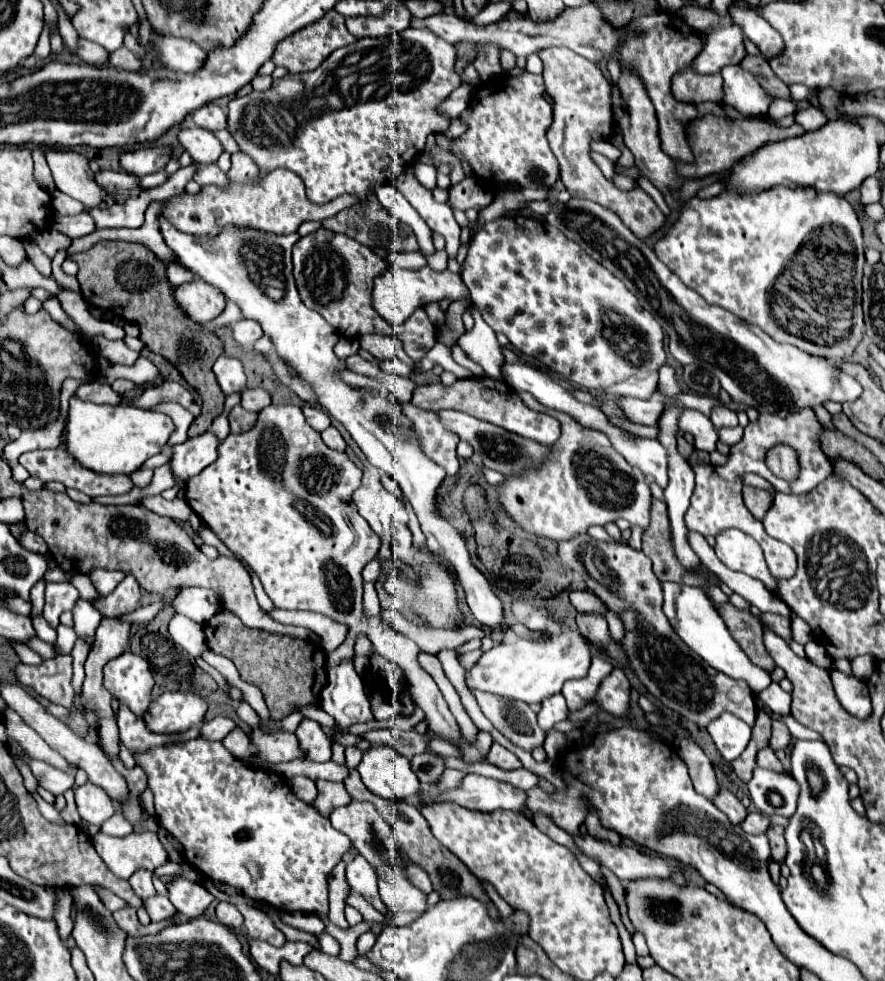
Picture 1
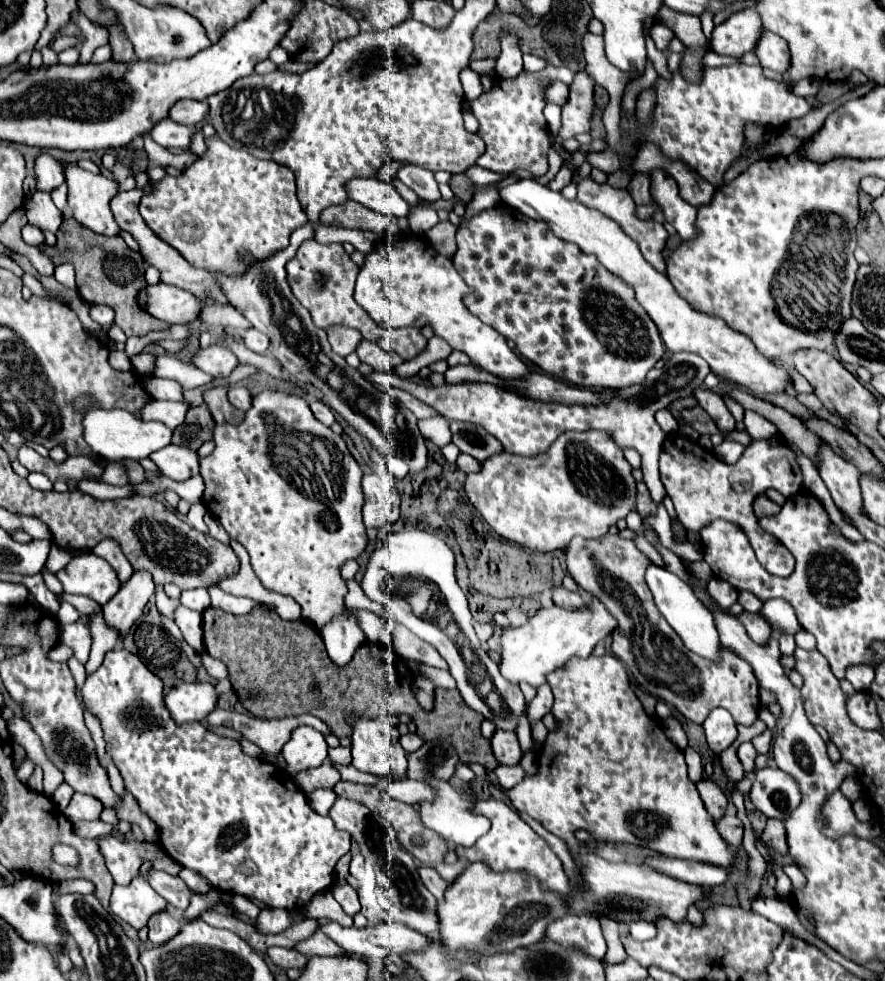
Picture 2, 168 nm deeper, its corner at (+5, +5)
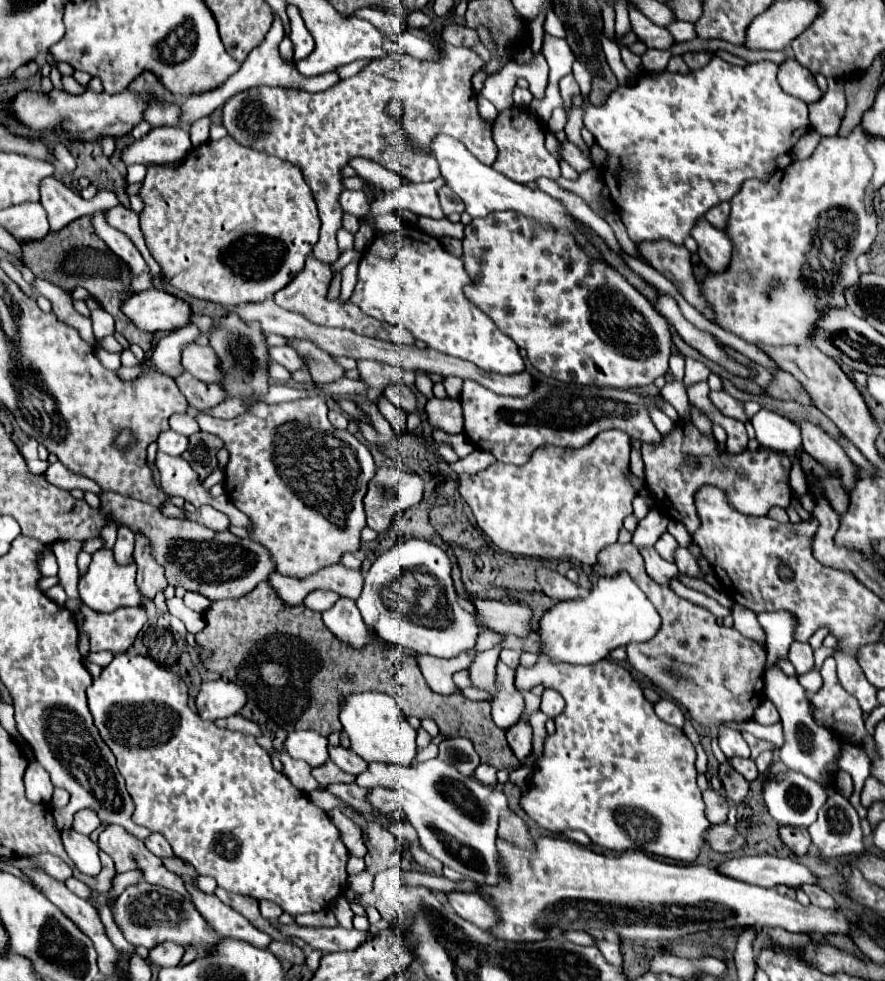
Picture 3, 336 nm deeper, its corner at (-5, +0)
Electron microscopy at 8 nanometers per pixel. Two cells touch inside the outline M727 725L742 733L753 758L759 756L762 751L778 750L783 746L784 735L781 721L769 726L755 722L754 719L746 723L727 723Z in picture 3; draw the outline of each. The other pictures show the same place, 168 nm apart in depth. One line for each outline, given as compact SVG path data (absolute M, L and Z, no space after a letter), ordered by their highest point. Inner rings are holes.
M754 719L746 723L727 723L727 725L735 728L735 730L739 730L741 733L748 732L761 740L767 740L775 746L775 750L783 746L784 735L781 721L776 724L769 724L769 726L755 722Z
M743 732L742 737L750 747L751 757L755 758L760 755L762 751L775 750L775 746L767 740L761 740L753 734Z

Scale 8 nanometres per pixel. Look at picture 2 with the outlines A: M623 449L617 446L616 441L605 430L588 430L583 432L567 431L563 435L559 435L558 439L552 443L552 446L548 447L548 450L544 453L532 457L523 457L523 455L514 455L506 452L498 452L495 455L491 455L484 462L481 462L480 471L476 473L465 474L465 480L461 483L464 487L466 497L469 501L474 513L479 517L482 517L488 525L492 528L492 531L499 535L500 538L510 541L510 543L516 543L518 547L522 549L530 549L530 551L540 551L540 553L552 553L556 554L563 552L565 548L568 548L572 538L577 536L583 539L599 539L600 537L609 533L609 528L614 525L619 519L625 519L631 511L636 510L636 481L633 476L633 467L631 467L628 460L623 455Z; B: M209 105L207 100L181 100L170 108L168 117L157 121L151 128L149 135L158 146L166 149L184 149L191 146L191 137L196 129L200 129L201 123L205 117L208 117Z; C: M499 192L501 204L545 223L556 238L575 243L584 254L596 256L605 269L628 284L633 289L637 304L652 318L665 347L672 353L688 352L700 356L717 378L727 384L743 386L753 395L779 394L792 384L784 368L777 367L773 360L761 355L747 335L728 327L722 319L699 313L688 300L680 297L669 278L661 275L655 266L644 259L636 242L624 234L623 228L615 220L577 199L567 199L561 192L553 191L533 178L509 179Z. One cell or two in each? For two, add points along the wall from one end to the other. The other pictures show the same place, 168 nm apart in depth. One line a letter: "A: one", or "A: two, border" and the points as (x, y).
A: one
B: two, border (167, 118), (172, 118), (176, 122), (195, 129)
C: one

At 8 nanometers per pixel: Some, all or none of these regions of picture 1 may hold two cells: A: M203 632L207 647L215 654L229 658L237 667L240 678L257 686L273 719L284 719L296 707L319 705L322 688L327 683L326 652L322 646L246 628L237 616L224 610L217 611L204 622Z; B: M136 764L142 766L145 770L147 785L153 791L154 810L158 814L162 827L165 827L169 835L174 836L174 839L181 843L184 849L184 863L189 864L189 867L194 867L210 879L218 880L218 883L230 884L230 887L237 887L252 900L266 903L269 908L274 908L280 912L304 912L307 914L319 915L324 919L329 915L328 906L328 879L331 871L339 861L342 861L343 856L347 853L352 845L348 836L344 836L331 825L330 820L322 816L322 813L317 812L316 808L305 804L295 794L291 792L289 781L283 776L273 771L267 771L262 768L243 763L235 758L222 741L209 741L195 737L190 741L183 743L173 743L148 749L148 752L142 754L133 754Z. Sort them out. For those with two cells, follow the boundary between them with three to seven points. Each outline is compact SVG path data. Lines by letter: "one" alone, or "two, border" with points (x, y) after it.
A: one
B: one

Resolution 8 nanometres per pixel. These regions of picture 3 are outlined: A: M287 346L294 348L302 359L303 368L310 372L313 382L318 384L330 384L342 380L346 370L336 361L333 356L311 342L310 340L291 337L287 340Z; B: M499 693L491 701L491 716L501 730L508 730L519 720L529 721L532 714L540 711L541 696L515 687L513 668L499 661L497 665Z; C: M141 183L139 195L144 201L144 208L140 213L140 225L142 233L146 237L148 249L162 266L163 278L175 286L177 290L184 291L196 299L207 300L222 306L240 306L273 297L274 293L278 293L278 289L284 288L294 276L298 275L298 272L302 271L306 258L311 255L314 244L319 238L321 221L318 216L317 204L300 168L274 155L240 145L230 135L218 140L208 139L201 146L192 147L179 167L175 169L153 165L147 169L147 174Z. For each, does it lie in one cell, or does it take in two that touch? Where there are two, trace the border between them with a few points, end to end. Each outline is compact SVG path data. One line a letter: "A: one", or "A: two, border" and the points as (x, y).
A: one
B: two, border (517, 688), (516, 690), (523, 700), (521, 718)
C: one

